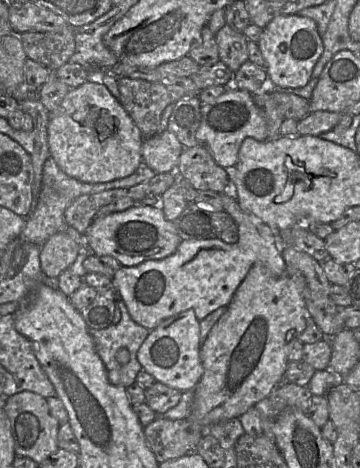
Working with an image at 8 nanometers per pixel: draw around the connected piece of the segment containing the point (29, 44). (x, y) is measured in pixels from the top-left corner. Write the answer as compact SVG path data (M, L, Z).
M65 24L54 32L25 32L18 36L27 58L55 71L69 62L75 51L75 29Z

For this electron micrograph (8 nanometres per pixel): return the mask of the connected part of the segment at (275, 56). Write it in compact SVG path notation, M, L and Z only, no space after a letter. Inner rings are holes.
M299 14L275 17L263 28L257 44L267 62L268 82L281 90L293 90L306 86L324 51L322 37L318 32L316 22Z

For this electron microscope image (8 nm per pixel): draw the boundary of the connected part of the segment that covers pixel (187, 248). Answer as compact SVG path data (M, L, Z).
M222 192L224 211L229 213L238 226L239 239L234 244L228 244L220 238L205 240L182 240L176 252L164 259L147 260L133 267L121 266L112 278L112 282L128 309L131 318L139 325L153 330L163 320L188 309L195 311L199 321L210 313L230 303L234 293L242 283L255 262L261 262L274 276L286 273L286 263L280 252L283 243L279 229L271 229L257 216L243 210L237 199Z

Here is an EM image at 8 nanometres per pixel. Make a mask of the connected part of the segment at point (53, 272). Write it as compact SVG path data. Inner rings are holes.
M66 233L52 235L40 251L41 270L45 277L57 279L78 257L79 244Z

